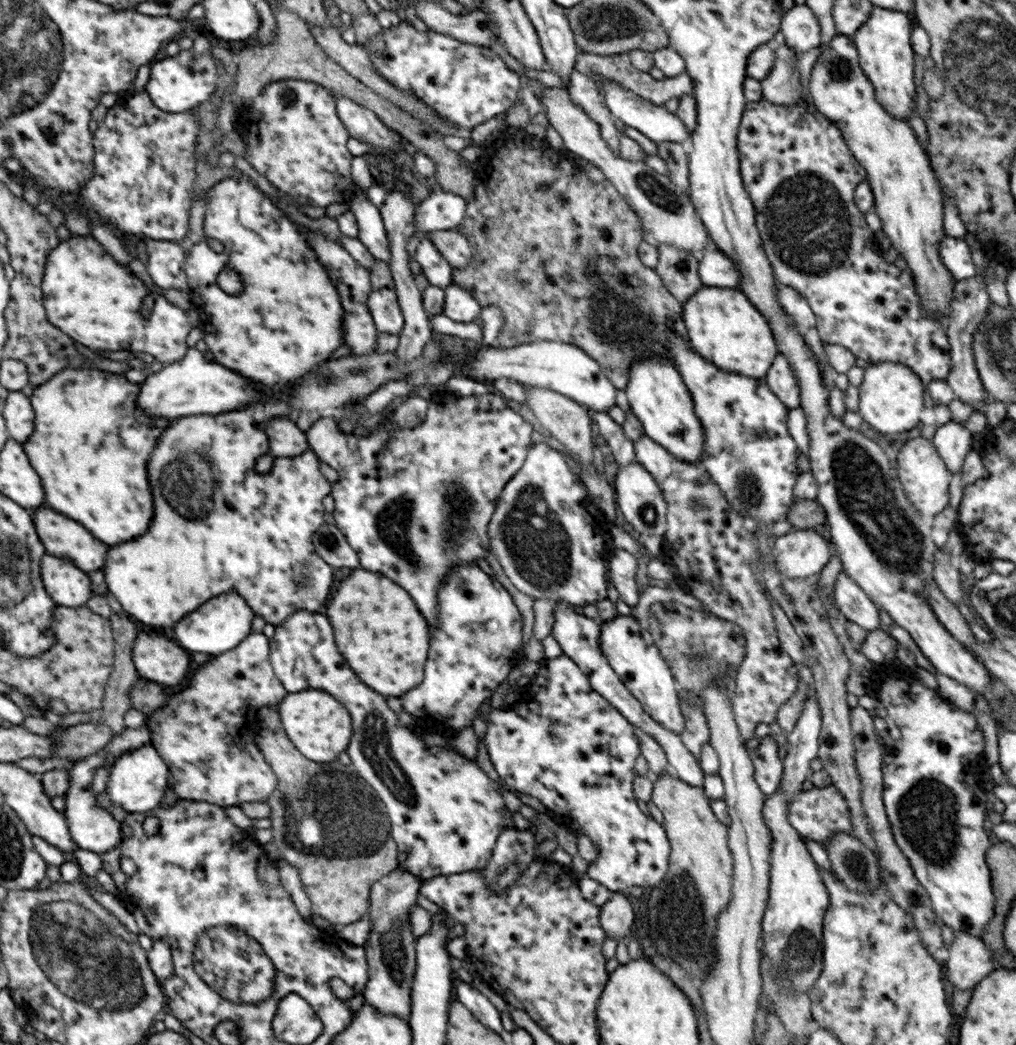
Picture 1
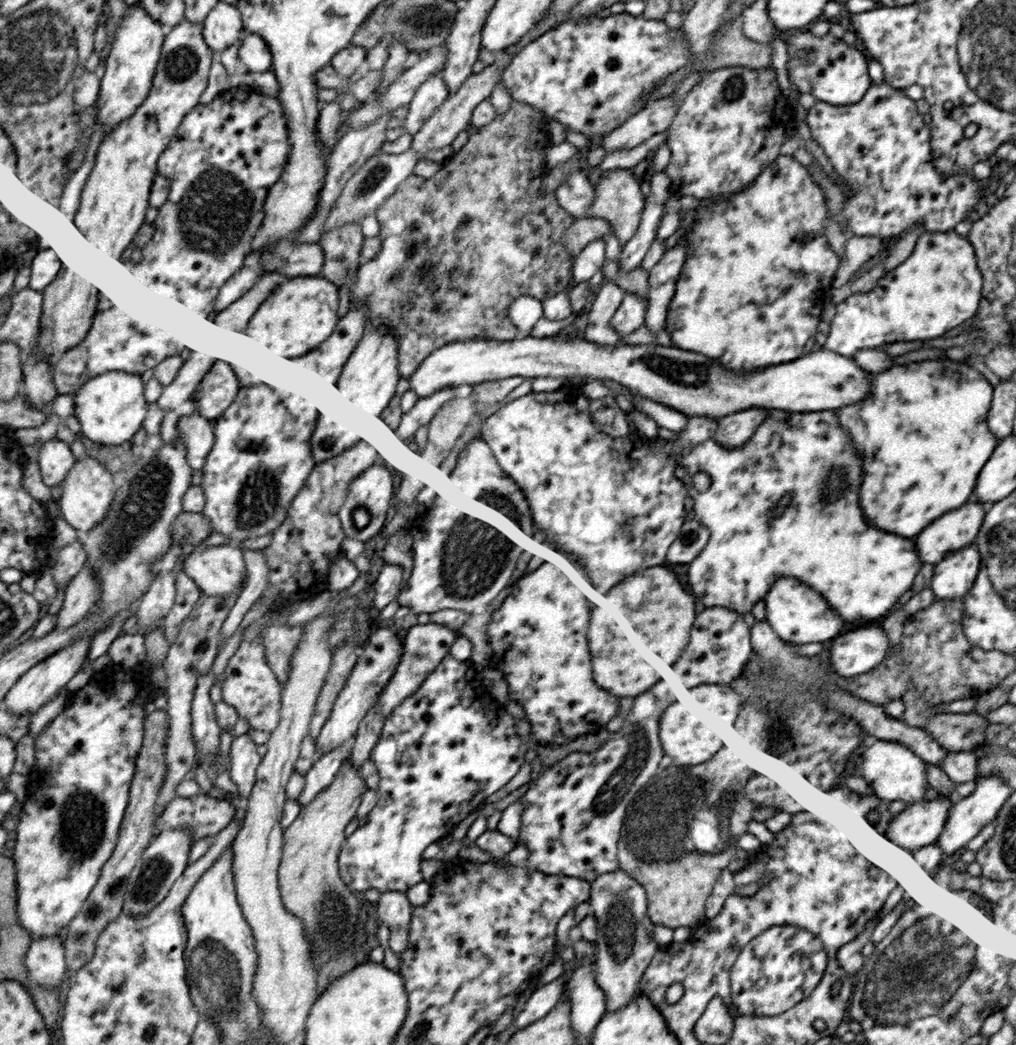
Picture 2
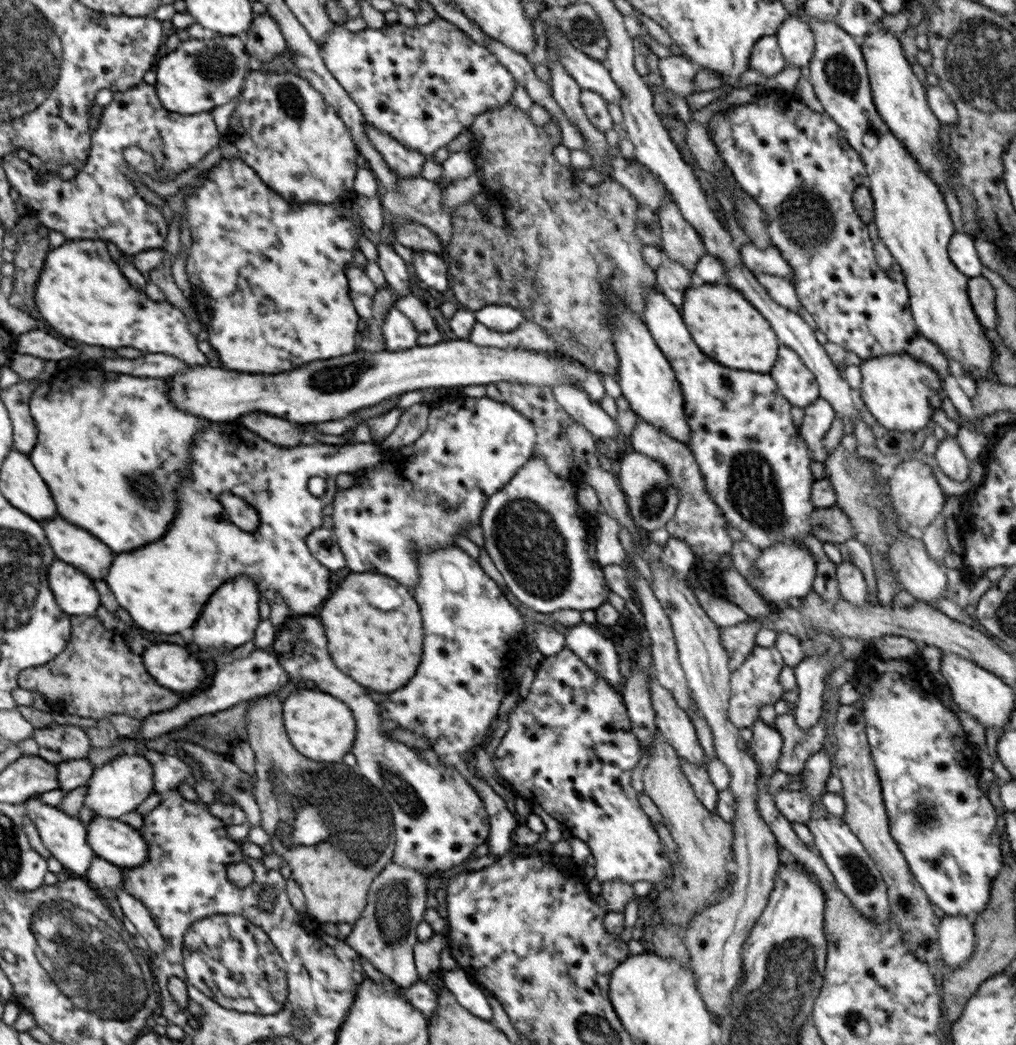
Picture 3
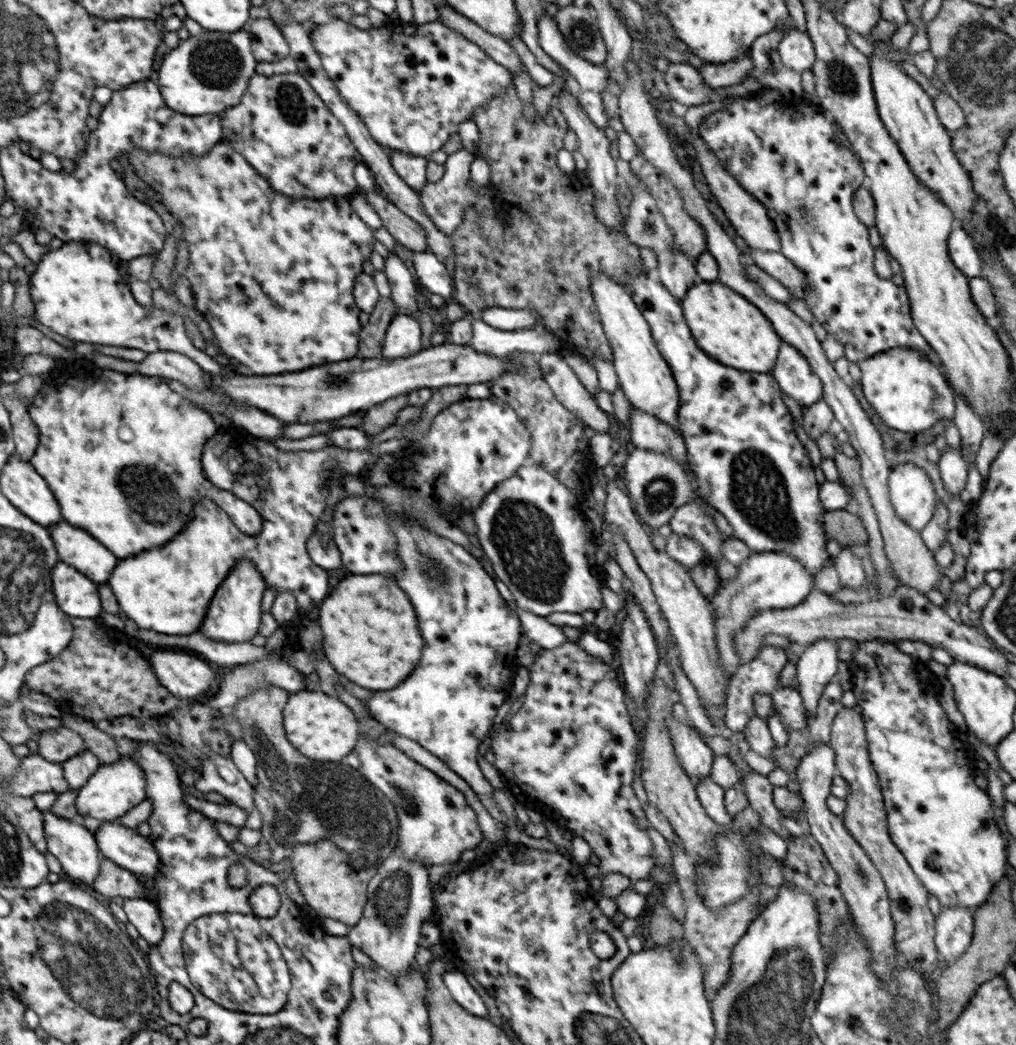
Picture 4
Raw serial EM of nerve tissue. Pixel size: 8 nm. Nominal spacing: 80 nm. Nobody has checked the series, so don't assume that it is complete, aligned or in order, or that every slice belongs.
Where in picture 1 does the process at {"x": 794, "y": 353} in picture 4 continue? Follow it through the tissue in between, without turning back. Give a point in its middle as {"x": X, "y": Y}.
{"x": 780, "y": 380}

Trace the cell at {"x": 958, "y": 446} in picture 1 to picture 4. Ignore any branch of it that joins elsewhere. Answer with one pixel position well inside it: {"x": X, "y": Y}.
{"x": 953, "y": 468}

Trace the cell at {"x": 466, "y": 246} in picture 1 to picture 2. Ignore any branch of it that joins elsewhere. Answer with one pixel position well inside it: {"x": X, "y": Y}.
{"x": 582, "y": 231}

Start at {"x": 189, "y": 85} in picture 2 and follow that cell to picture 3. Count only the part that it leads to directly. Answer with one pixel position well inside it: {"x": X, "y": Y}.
{"x": 913, "y": 221}

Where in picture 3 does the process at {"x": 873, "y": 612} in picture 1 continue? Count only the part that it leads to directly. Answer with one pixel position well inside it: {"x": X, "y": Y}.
{"x": 853, "y": 588}

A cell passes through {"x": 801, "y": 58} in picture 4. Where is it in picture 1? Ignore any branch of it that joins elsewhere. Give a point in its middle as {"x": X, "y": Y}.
{"x": 801, "y": 28}

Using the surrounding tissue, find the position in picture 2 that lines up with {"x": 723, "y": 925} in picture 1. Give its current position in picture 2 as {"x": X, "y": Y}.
{"x": 286, "y": 932}

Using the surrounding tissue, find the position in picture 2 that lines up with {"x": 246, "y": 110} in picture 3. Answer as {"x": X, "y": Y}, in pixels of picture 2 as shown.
{"x": 776, "y": 101}

